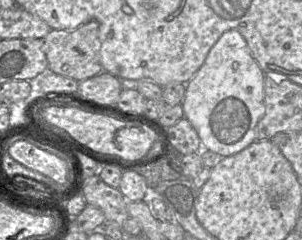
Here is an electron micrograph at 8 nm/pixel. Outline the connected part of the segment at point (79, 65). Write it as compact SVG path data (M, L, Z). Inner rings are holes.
M90 21L75 30L51 29L43 38L43 51L48 61L48 71L58 75L83 81L100 74L99 23Z

